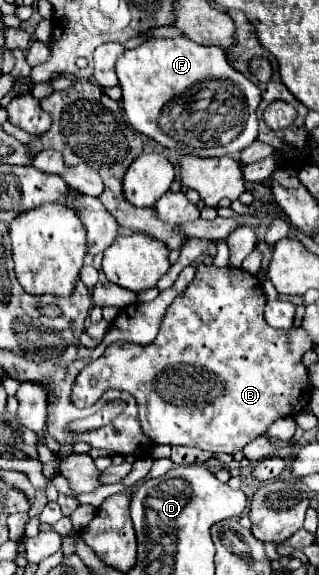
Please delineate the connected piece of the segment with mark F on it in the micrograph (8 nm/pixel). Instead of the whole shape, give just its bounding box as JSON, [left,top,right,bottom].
[116,36,260,156]

